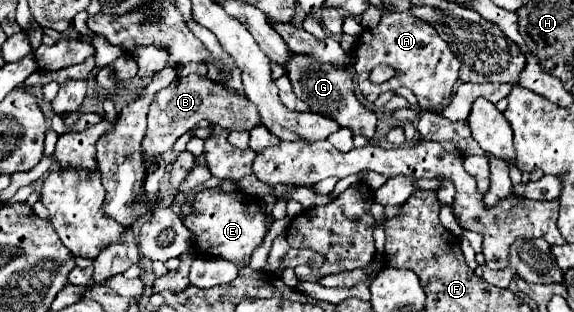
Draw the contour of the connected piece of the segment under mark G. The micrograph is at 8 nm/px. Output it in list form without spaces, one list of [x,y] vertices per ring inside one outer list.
[[[294,54],[292,60],[286,64],[286,72],[288,72],[288,78],[294,86],[296,96],[300,96],[310,106],[312,112],[324,114],[326,118],[332,118],[340,126],[350,128],[352,136],[364,136],[368,140],[374,136],[376,114],[372,110],[364,108],[356,100],[356,96],[354,96],[354,78],[348,70],[340,70],[332,64],[322,64],[312,56]]]

